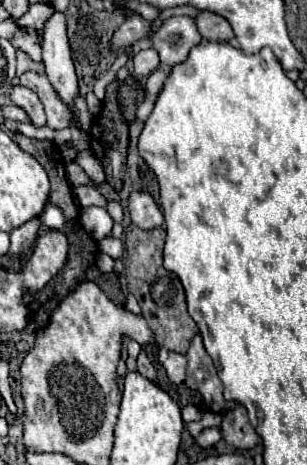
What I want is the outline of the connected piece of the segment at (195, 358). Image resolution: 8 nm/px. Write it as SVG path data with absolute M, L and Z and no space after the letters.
M196 335L192 339L190 349L186 353L186 359L188 359L188 373L186 373L184 383L192 391L198 391L202 395L202 399L210 411L214 411L214 413L226 411L228 403L222 397L222 381L218 379L216 367L212 363L210 355L206 353L200 335Z

